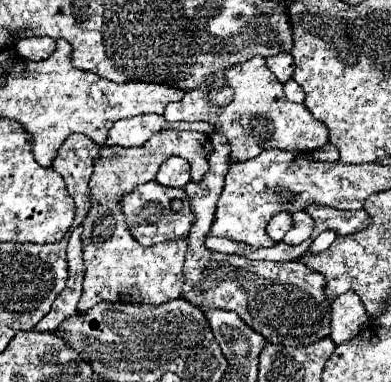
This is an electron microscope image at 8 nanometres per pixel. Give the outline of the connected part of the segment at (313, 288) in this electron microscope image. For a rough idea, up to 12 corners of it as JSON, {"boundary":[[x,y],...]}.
{"boundary":[[213,126],[183,298],[237,312],[267,342],[329,336],[325,278],[205,248],[231,144]]}

